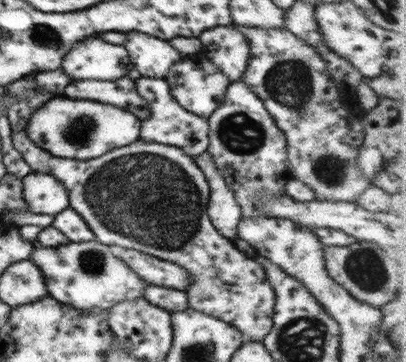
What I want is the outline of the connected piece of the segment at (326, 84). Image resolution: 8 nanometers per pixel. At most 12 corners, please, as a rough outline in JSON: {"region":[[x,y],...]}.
{"region":[[233,27],[293,177],[353,203],[362,115],[287,28]]}

